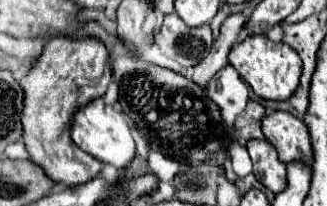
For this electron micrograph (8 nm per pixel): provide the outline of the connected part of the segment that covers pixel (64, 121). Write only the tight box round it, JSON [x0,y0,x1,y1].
[20,36,112,186]

